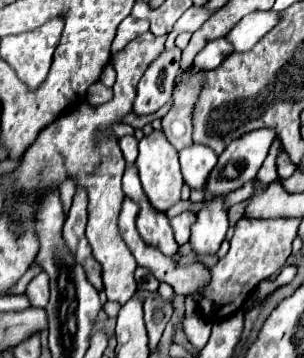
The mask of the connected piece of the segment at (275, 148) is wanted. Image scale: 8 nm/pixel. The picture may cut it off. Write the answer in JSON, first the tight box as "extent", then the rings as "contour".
{"extent":[258,139,280,187],"contour":[[[276,139],[274,141],[274,145],[272,145],[272,149],[270,149],[270,155],[268,155],[268,159],[264,161],[264,165],[260,167],[260,171],[258,171],[258,185],[260,187],[268,187],[270,183],[274,183],[276,179],[278,179],[278,175],[276,175],[276,155],[278,155],[278,151],[280,151],[280,141]]]}

